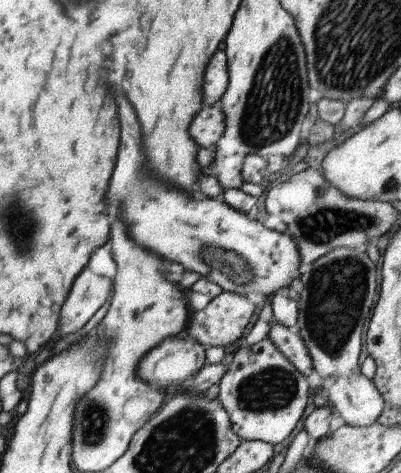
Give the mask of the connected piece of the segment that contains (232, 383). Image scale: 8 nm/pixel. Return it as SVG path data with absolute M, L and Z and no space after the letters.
M271 337L251 346L239 347L219 388L220 401L229 411L234 431L242 440L265 441L273 446L291 436L311 398L307 375L285 356Z

